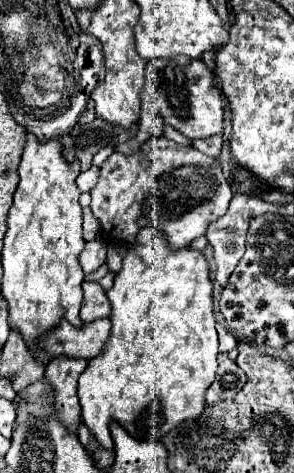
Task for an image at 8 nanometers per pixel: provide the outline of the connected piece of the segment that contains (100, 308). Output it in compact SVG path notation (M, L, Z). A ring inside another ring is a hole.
M83 282L83 308L81 308L81 320L93 322L97 318L109 318L111 304L105 294L105 290L97 282Z

